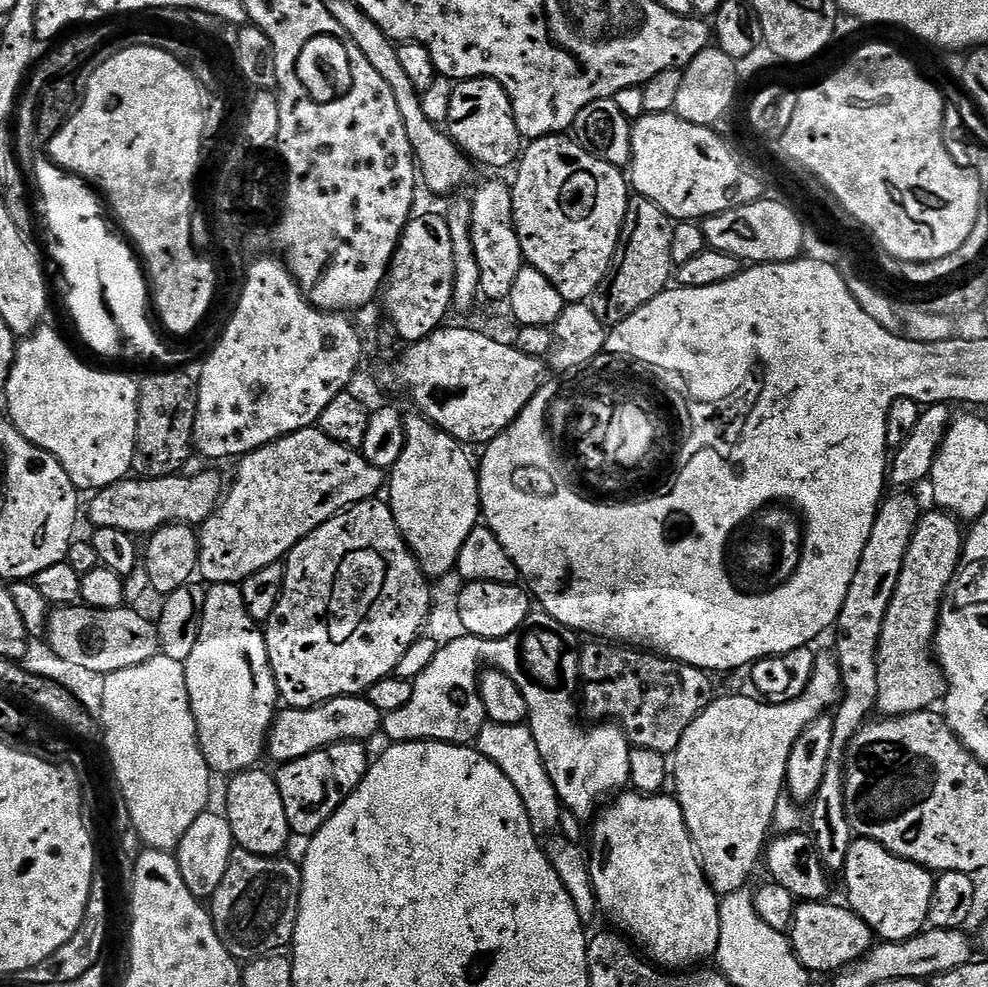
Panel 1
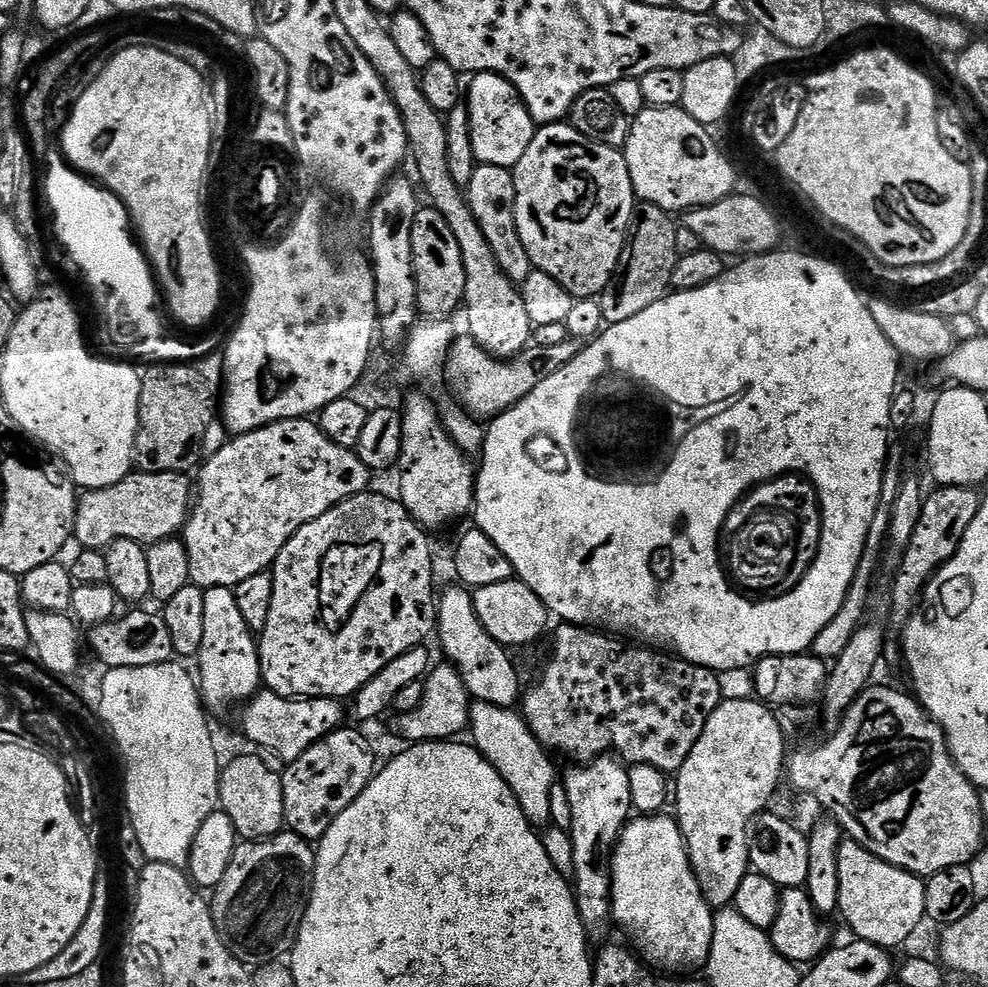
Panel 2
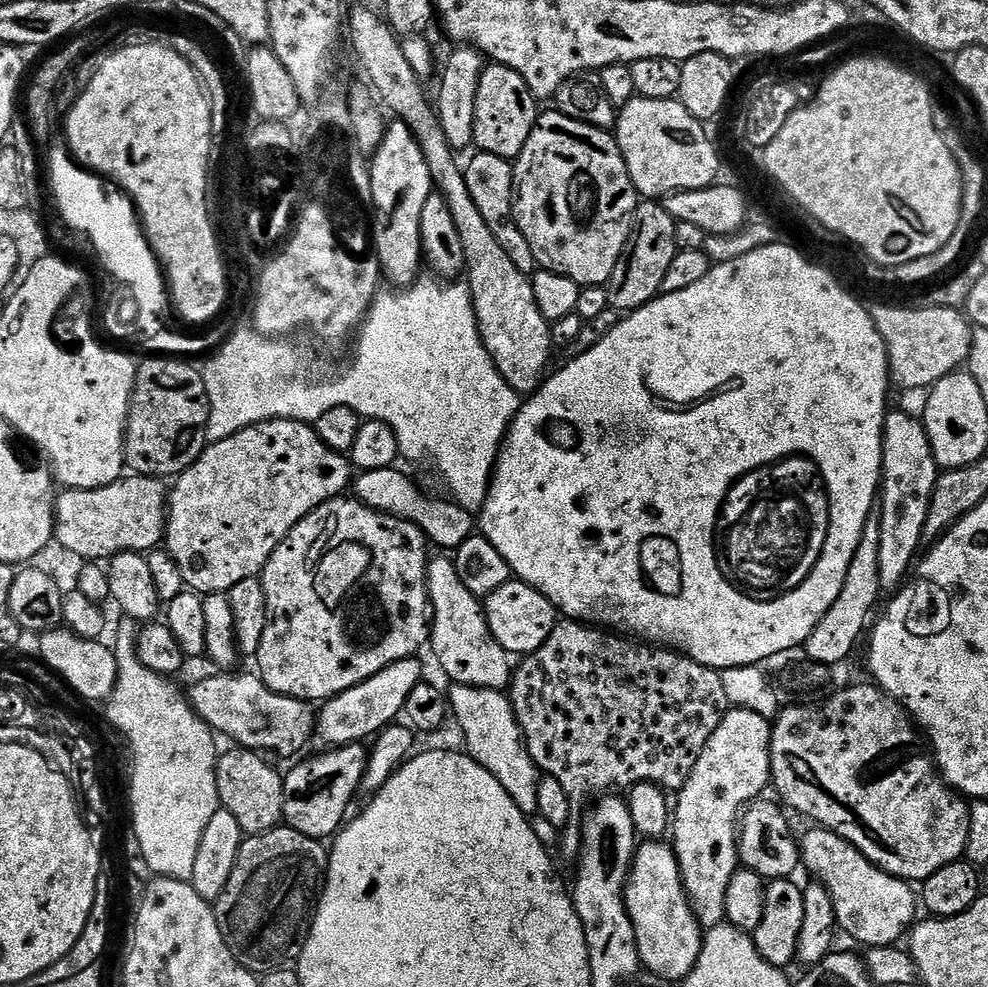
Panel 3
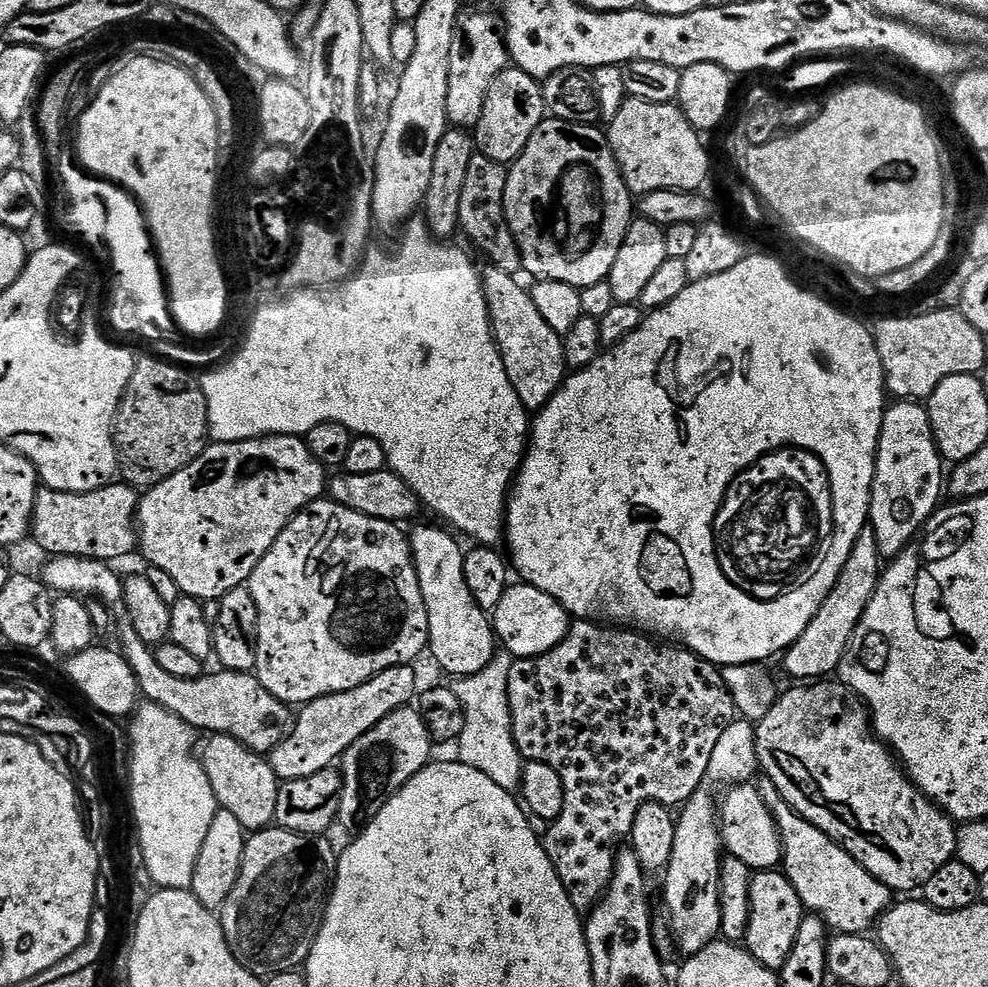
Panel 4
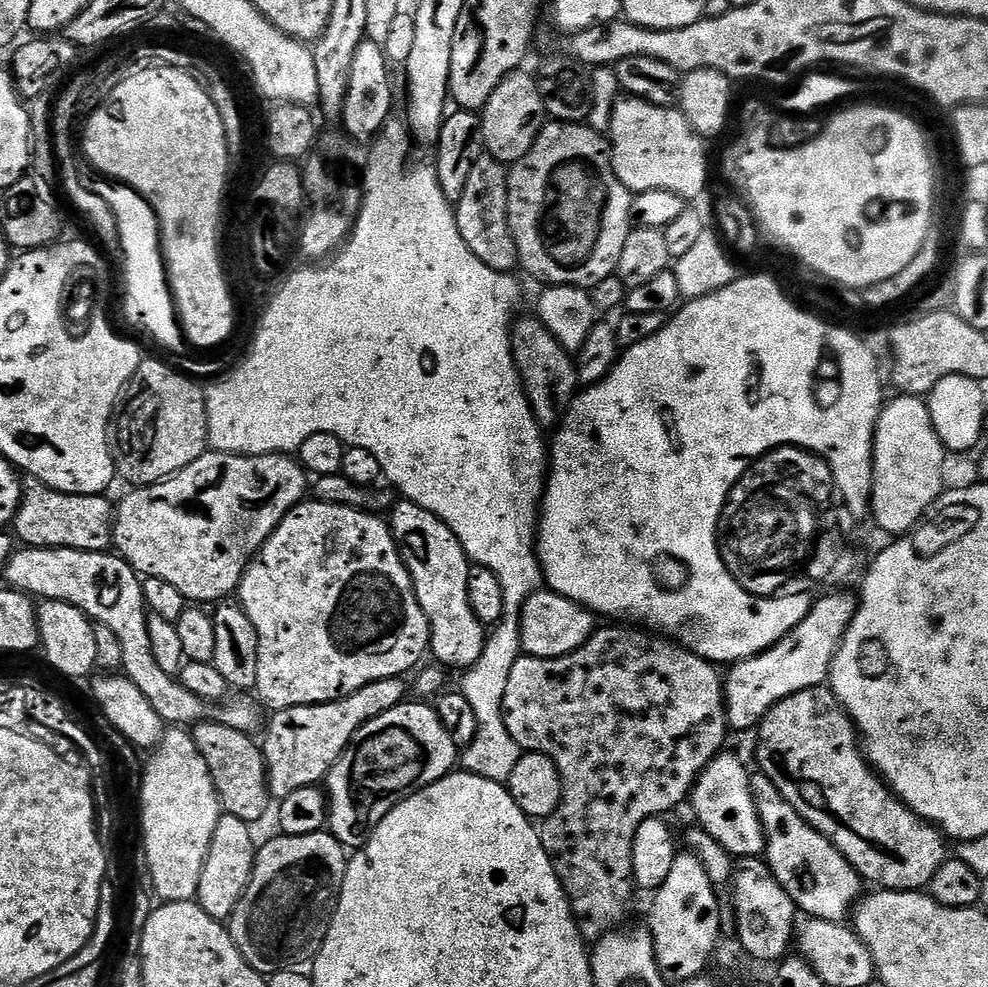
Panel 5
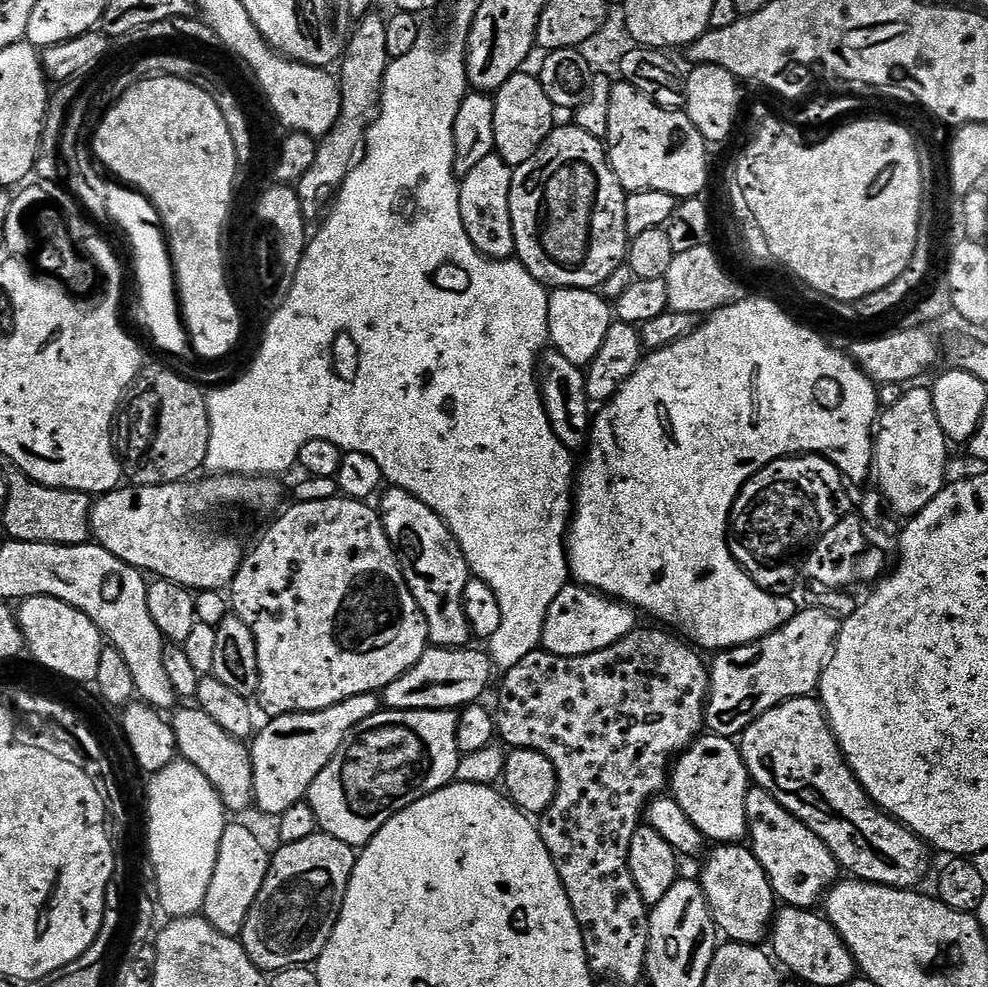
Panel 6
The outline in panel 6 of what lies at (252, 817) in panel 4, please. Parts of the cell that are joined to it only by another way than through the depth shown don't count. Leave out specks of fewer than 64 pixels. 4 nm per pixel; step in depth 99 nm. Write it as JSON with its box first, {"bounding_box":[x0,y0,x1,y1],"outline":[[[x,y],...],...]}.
{"bounding_box":[170,706,256,813],"outline":[[[196,706],[177,707],[171,713],[170,723],[176,735],[179,755],[198,766],[198,770],[210,778],[210,786],[218,790],[225,809],[229,813],[244,812],[248,807],[251,809],[256,798],[256,765],[251,747],[238,737],[231,736],[214,718],[210,718],[210,714]]]}

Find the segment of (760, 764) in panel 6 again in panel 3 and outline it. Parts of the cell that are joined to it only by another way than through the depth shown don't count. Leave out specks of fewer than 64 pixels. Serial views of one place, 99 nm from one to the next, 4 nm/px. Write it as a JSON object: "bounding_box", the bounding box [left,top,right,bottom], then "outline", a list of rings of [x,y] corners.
{"bounding_box":[770,683,969,882],"outline":[[[867,683],[844,688],[821,704],[785,707],[776,716],[770,742],[771,783],[789,809],[797,808],[819,827],[853,844],[874,866],[899,880],[923,882],[965,855],[969,805],[938,779],[927,755],[912,752],[917,733],[905,713],[875,683]]]}

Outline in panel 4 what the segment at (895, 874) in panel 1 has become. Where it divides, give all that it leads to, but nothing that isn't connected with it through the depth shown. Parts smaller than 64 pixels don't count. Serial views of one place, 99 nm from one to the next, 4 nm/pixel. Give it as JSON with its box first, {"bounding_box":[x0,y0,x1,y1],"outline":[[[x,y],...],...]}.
{"bounding_box":[754,775,894,936],"outline":[[[761,775],[755,781],[754,786],[760,792],[762,802],[766,802],[770,814],[776,820],[780,841],[784,844],[782,871],[794,886],[794,890],[800,901],[804,903],[805,909],[809,913],[819,916],[833,933],[846,936],[858,936],[867,933],[868,927],[871,924],[873,927],[893,903],[894,893],[892,889],[887,888],[882,882],[878,882],[878,878],[871,876],[845,848],[841,848],[829,836],[822,834],[822,830],[818,830],[810,822],[803,820],[786,802],[786,798],[782,798],[778,786],[774,786],[774,782],[769,776]]]}

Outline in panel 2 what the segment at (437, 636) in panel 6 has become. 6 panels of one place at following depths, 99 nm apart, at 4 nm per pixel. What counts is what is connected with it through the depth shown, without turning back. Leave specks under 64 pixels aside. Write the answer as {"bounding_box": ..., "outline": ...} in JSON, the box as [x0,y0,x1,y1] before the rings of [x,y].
{"bounding_box":[438,586,522,709],"outline":[[[463,586],[455,587],[446,589],[444,596],[442,592],[438,600],[438,637],[440,636],[440,644],[444,647],[445,654],[452,659],[449,660],[451,667],[460,673],[462,682],[473,701],[515,709],[522,700],[522,687],[520,688],[520,672],[516,669],[515,662],[508,657],[509,649],[498,643],[486,630],[486,626],[482,626],[472,601],[473,593]]]}

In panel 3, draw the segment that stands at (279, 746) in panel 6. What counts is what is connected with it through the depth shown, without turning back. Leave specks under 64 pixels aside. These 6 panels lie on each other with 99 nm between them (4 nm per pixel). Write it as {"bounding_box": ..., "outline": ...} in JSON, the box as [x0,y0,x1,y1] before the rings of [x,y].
{"bounding_box":[314,658,425,746],"outline":[[[409,658],[399,660],[386,670],[374,674],[366,682],[333,696],[331,700],[323,701],[321,710],[316,716],[314,729],[315,739],[321,740],[324,746],[339,746],[341,744],[359,744],[375,737],[393,723],[396,715],[403,713],[408,704],[411,692],[425,679],[424,668],[419,659]]]}

